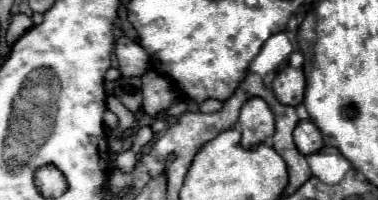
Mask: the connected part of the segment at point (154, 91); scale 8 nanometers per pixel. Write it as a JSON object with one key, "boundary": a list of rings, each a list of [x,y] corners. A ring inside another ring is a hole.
{"boundary":[[[149,70],[145,76],[143,76],[143,88],[141,88],[143,96],[143,110],[149,114],[149,116],[155,116],[163,110],[167,110],[173,100],[177,98],[177,90],[173,88],[173,84],[157,74],[155,70]]]}

